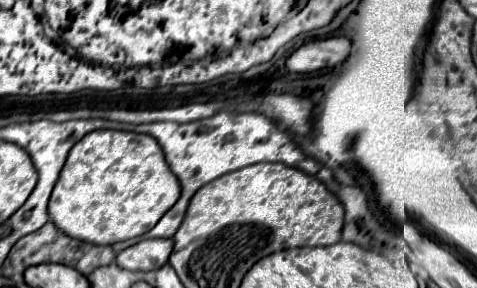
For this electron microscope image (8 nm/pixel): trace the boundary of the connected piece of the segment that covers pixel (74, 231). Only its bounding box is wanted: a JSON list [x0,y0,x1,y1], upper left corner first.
[48,129,180,245]

